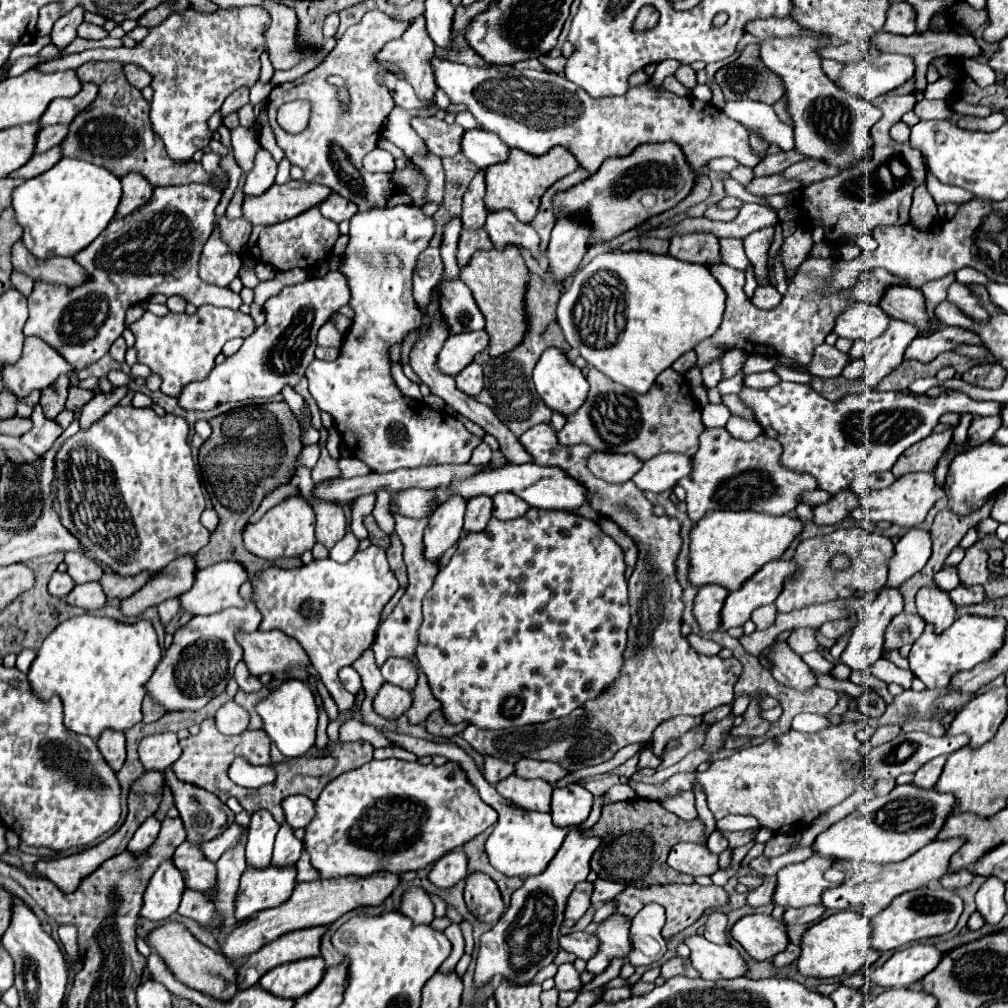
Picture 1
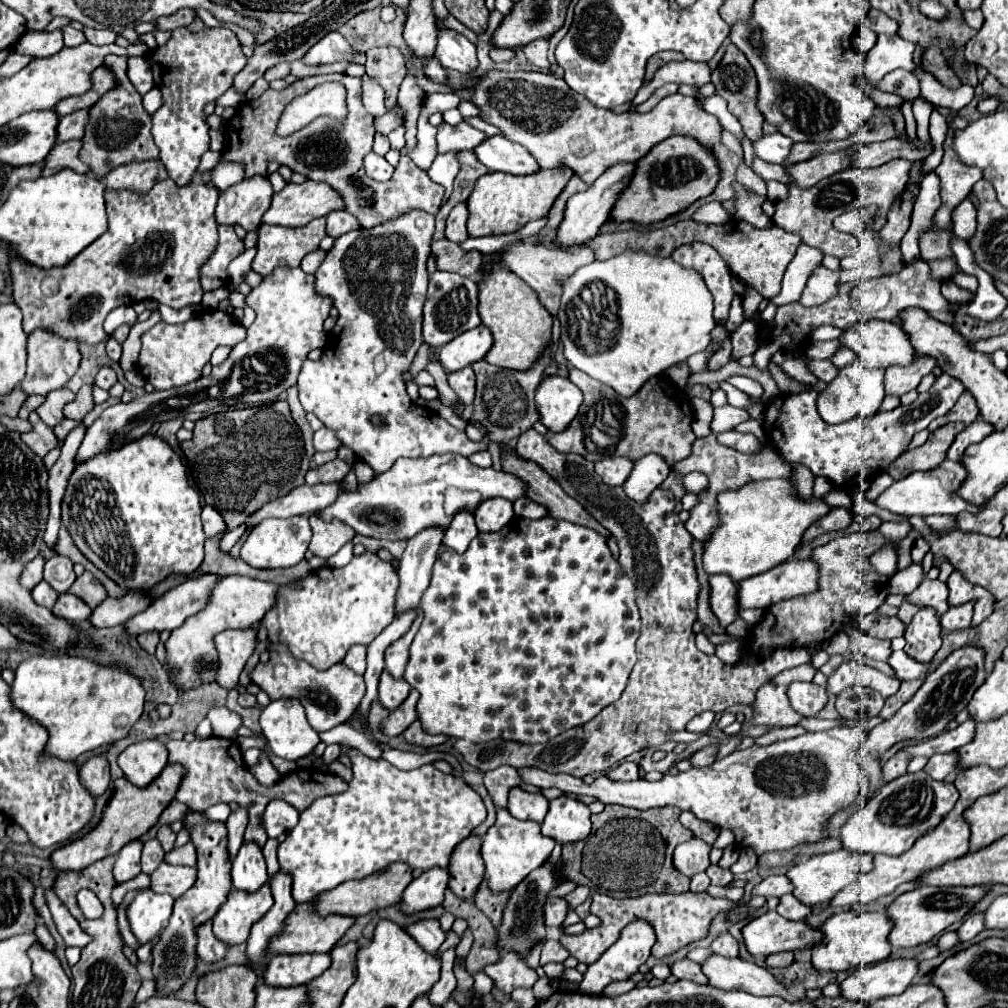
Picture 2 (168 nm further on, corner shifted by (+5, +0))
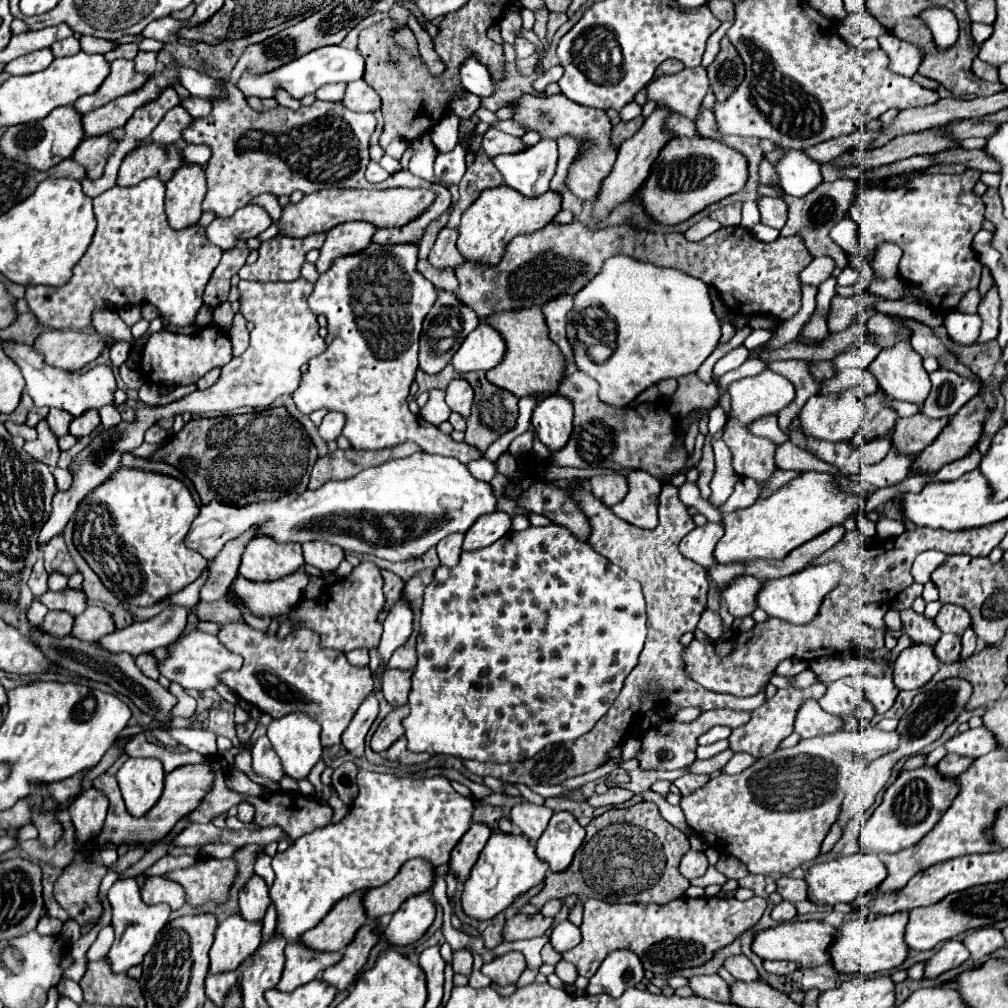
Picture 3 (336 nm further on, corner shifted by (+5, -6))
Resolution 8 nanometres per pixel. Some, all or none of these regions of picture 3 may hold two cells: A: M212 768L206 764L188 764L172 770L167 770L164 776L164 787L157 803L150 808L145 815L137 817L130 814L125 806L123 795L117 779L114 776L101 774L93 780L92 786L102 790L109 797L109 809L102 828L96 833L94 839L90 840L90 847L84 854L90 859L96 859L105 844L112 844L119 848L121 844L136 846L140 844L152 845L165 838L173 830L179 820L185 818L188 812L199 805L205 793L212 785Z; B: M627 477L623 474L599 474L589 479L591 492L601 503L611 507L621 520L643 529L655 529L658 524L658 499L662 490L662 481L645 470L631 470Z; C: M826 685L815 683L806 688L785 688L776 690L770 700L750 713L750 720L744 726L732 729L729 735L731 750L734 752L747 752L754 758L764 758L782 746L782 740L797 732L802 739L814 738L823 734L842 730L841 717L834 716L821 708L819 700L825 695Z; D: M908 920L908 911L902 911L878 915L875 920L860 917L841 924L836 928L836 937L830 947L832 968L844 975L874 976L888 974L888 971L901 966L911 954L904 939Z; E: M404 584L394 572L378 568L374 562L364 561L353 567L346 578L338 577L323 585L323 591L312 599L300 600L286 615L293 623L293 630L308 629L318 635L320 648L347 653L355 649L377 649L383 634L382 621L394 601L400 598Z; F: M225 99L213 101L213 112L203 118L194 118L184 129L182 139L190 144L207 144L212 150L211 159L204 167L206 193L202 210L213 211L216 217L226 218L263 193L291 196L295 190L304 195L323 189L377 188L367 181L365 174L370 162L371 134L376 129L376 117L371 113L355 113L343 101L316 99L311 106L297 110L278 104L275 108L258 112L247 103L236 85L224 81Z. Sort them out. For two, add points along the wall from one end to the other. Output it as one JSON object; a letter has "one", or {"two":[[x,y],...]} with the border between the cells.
{"A":"one","B":{"two":[[626,477],[628,489],[625,495],[611,507]]},"C":{"two":[[818,701],[810,697],[799,705],[793,721],[794,731]]},"D":"one","E":{"two":[[380,570],[385,599],[383,611],[379,615],[381,621]]},"F":"one"}

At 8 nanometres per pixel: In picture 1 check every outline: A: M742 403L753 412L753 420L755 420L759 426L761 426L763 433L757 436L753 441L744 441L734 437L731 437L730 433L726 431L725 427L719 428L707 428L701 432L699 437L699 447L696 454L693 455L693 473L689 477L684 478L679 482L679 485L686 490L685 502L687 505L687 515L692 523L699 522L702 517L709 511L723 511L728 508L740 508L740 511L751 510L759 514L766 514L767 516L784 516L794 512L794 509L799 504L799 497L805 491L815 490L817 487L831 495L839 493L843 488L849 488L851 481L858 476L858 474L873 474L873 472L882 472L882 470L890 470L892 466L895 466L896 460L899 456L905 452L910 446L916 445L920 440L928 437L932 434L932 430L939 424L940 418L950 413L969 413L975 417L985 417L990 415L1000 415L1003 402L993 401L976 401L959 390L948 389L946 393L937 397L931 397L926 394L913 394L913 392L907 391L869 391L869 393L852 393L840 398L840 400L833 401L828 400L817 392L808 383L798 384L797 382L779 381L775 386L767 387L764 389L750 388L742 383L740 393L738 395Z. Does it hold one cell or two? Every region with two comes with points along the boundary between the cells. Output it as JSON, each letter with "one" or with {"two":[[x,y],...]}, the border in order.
{"A":{"two":[[762,433],[779,443],[779,461],[787,469],[810,474],[817,486]]}}

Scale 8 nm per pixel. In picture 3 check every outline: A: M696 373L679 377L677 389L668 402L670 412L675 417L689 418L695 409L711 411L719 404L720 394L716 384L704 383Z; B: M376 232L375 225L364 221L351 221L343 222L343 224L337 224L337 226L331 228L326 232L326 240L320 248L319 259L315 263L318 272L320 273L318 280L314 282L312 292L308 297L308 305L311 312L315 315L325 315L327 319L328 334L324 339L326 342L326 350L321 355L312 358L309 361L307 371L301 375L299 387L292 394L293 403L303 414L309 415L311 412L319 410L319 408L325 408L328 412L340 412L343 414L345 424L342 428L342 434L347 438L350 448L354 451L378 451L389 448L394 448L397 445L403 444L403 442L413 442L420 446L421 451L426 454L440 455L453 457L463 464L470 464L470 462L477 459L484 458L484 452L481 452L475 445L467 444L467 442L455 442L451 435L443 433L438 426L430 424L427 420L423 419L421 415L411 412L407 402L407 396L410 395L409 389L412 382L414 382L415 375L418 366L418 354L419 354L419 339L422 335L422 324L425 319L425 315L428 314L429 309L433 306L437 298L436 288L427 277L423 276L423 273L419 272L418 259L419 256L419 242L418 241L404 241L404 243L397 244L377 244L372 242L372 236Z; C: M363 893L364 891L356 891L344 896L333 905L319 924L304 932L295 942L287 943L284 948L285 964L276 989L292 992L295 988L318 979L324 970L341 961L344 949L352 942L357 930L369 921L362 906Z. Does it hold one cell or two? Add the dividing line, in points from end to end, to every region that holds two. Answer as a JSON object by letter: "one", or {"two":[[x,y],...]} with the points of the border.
{"A":"one","B":{"two":[[371,240],[359,251],[336,257],[330,266],[320,273]]},"C":{"two":[[295,942],[300,943],[309,950],[322,952],[340,950],[342,952]]}}

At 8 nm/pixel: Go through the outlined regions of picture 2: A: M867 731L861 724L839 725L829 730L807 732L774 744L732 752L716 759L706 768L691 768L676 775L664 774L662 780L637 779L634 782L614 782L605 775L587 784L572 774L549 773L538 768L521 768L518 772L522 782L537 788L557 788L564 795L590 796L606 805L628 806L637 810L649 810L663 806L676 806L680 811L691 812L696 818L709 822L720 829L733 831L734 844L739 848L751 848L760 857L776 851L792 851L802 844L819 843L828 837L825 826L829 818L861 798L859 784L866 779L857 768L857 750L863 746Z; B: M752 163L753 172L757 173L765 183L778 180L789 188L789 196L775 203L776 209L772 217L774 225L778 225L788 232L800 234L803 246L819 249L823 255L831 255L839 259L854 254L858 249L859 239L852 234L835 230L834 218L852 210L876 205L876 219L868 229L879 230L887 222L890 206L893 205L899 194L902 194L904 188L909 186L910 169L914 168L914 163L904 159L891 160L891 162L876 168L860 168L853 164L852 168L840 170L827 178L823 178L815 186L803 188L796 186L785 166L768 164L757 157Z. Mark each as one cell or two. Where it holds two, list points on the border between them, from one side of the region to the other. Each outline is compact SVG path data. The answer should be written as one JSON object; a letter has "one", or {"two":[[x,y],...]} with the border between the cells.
{"A":"one","B":"one"}

